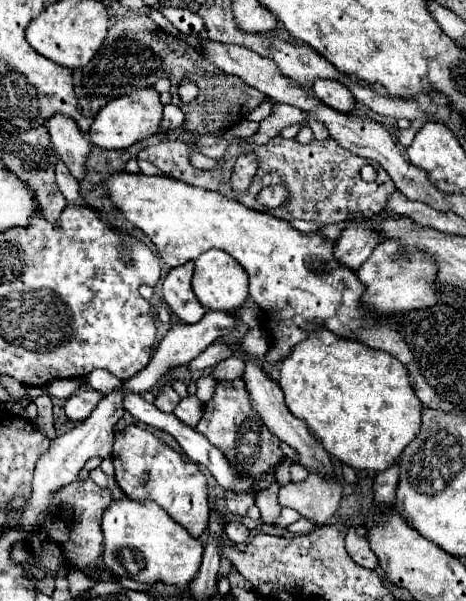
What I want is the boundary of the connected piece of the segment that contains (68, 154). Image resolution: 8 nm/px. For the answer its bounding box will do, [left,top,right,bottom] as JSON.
[47,113,89,179]

